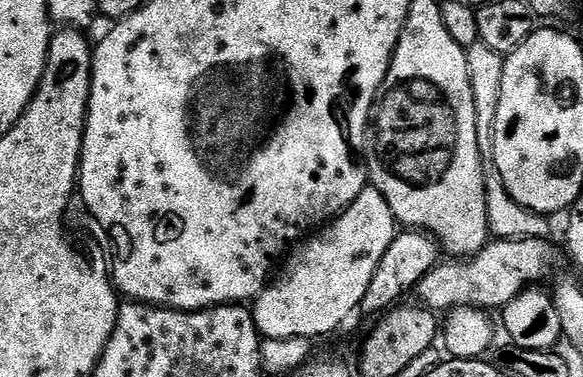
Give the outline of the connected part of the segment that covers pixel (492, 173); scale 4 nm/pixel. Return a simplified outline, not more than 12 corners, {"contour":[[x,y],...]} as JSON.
{"contour":[[466,48],[493,239],[545,239],[550,220],[507,193],[493,146],[504,56]]}

